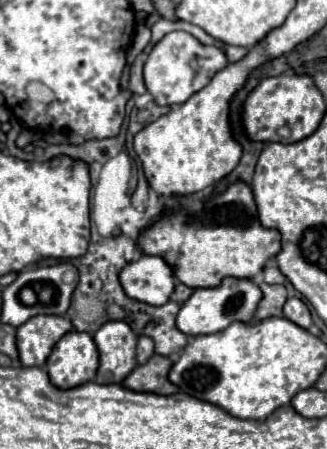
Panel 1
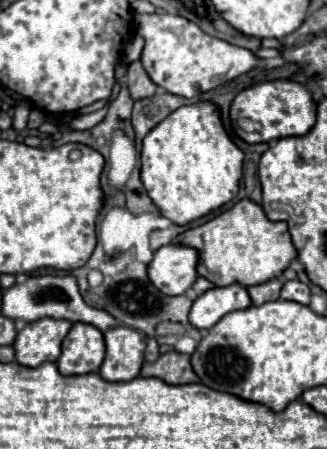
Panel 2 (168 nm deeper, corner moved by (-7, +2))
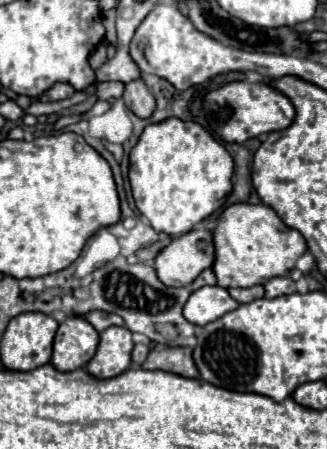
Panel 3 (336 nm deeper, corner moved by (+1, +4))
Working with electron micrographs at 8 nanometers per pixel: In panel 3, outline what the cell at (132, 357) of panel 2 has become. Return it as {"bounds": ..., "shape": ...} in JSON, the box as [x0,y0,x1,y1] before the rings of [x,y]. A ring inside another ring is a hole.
{"bounds":[86,326,134,378],"shape":[[[120,326],[106,328],[100,334],[100,344],[98,344],[94,358],[86,364],[86,372],[94,378],[114,378],[114,376],[122,374],[124,370],[128,370],[132,366],[132,360],[130,360],[132,348],[134,348],[134,342],[132,342],[132,332],[128,328],[120,328]]]}

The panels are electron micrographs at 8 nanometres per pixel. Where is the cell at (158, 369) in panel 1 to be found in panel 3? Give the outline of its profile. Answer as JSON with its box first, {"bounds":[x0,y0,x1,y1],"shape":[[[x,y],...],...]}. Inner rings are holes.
{"bounds":[142,346,198,378],"shape":[[[164,346],[160,350],[152,350],[148,360],[142,364],[146,370],[166,370],[166,372],[174,372],[186,378],[198,378],[198,368],[192,360],[192,348],[188,346],[178,346],[178,348],[170,348]]]}

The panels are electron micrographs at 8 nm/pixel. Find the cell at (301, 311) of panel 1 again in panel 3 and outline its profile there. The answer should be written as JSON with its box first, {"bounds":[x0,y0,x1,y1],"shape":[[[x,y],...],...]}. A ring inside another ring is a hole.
{"bounds":[264,276,296,298],"shape":[[[278,276],[278,278],[272,278],[264,284],[264,290],[266,290],[266,298],[276,298],[276,296],[284,296],[284,294],[294,294],[296,292],[296,284],[290,276]]]}

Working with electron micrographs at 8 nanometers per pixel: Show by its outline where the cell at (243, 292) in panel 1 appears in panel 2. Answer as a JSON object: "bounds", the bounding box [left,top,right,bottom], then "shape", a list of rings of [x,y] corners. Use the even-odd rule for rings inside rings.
{"bounds":[190,284,252,330],"shape":[[[232,284],[226,288],[210,288],[190,308],[190,324],[198,330],[212,328],[222,316],[234,310],[250,308],[252,300],[242,284]]]}

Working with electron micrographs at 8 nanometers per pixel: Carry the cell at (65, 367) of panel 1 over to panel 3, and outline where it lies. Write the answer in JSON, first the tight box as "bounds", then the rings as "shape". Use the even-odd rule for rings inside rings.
{"bounds":[52,316,98,370],"shape":[[[68,316],[56,332],[52,364],[62,370],[78,370],[88,364],[98,348],[98,332],[82,316]]]}

